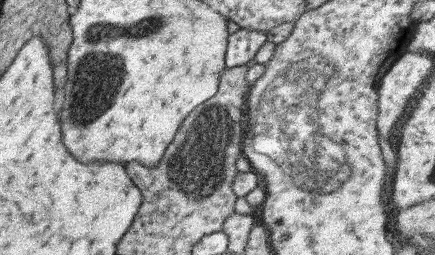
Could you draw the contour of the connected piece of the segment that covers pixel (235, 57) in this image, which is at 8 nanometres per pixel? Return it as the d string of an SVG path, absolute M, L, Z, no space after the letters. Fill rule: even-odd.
M239 28L237 32L228 35L226 49L226 67L245 66L254 59L258 49L267 42L265 32Z

